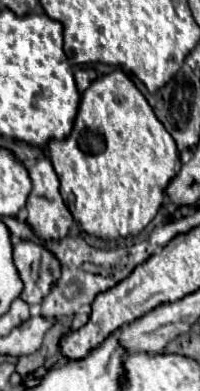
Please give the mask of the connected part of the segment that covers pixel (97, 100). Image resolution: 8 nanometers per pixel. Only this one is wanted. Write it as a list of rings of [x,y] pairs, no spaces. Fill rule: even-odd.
[[[115,70],[95,80],[83,92],[71,135],[65,140],[51,140],[49,152],[51,152],[51,164],[61,182],[61,194],[65,196],[65,200],[69,194],[75,196],[75,212],[71,210],[73,218],[81,224],[81,228],[89,236],[97,236],[103,240],[137,236],[157,216],[161,204],[165,202],[165,188],[175,178],[177,164],[179,164],[175,140],[155,118],[145,96],[135,88],[135,84],[121,70]],[[85,130],[103,136],[105,148],[101,152],[91,154],[81,150],[77,138]]]

